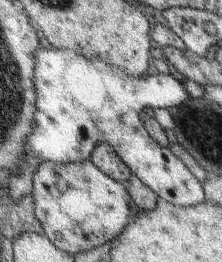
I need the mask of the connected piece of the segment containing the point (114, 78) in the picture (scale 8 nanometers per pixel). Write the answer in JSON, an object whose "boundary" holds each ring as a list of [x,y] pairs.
{"boundary":[[[38,49],[34,53],[34,91],[36,92],[36,112],[32,119],[32,132],[24,143],[24,158],[22,166],[16,173],[20,175],[26,160],[31,156],[41,158],[43,162],[51,161],[57,164],[80,163],[89,161],[93,147],[96,144],[108,144],[135,175],[149,190],[152,190],[159,199],[169,201],[181,207],[205,202],[203,184],[200,183],[185,168],[185,165],[169,150],[157,144],[151,136],[147,136],[139,120],[139,112],[143,108],[168,109],[180,105],[189,99],[182,87],[182,82],[175,80],[171,75],[151,71],[144,79],[126,75],[120,68],[107,64],[102,60],[84,57],[80,53],[67,49],[47,50]]]}

